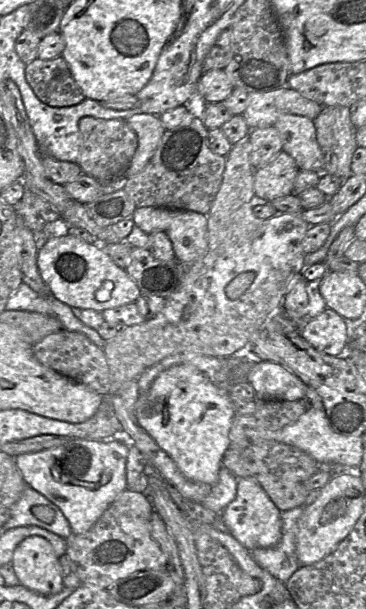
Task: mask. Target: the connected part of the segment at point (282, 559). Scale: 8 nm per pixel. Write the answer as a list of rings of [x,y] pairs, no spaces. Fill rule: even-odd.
[[[320,490],[309,492],[305,502],[294,509],[281,512],[282,535],[279,543],[271,548],[257,548],[252,551],[256,563],[284,585],[301,566],[296,554],[296,536],[298,519],[305,508],[320,495]]]

